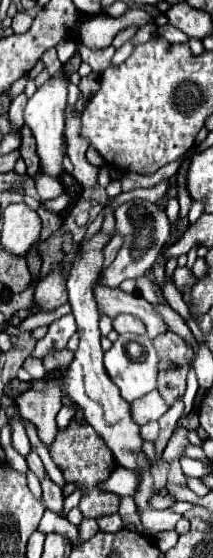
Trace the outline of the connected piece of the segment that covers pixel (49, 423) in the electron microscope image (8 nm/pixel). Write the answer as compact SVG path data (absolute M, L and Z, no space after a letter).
M48 380L46 392L34 392L26 390L16 398L16 404L20 408L20 416L30 420L38 428L38 436L44 446L50 448L50 444L56 438L56 414L62 408L60 390L54 380Z

